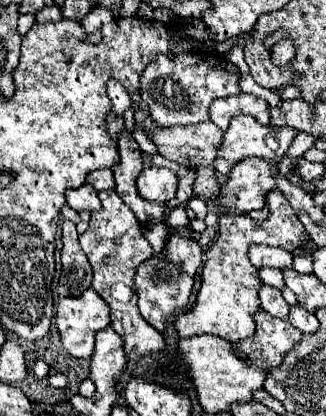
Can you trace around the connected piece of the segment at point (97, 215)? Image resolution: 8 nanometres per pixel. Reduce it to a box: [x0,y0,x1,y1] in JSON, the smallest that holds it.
[79,190,165,360]

